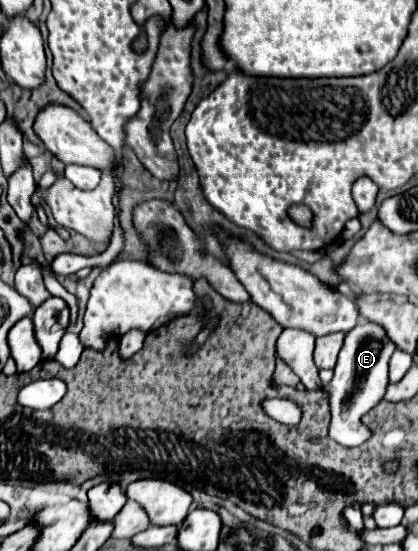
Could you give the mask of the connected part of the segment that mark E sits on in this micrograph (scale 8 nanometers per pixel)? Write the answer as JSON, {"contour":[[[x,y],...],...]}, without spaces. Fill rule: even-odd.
{"contour":[[[362,321],[352,331],[348,331],[344,347],[338,355],[338,363],[334,367],[334,377],[328,385],[324,385],[332,411],[330,437],[340,445],[358,447],[372,437],[372,431],[360,419],[384,399],[388,387],[388,361],[394,351],[396,345],[388,339],[388,335],[384,335],[384,329],[376,323]]]}

